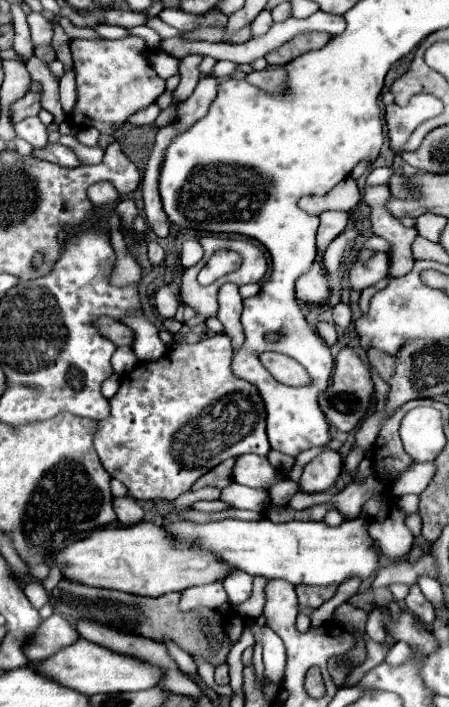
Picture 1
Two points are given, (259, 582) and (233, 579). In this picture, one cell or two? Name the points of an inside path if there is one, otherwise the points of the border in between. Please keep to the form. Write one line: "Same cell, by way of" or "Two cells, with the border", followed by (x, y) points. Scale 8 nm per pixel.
Two cells, with the border (237, 610), (244, 602), (248, 601), (248, 598), (250, 598), (252, 593), (254, 577)

